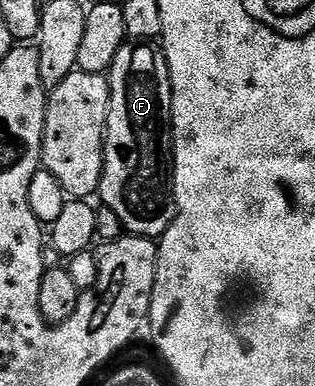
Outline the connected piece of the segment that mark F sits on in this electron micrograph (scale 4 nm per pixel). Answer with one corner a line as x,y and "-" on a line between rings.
154,41
124,42
109,71
111,107
107,113
107,133
103,140
103,175
98,197
106,209
117,212
128,235
158,240
175,218
175,172
171,132
171,81
162,45

